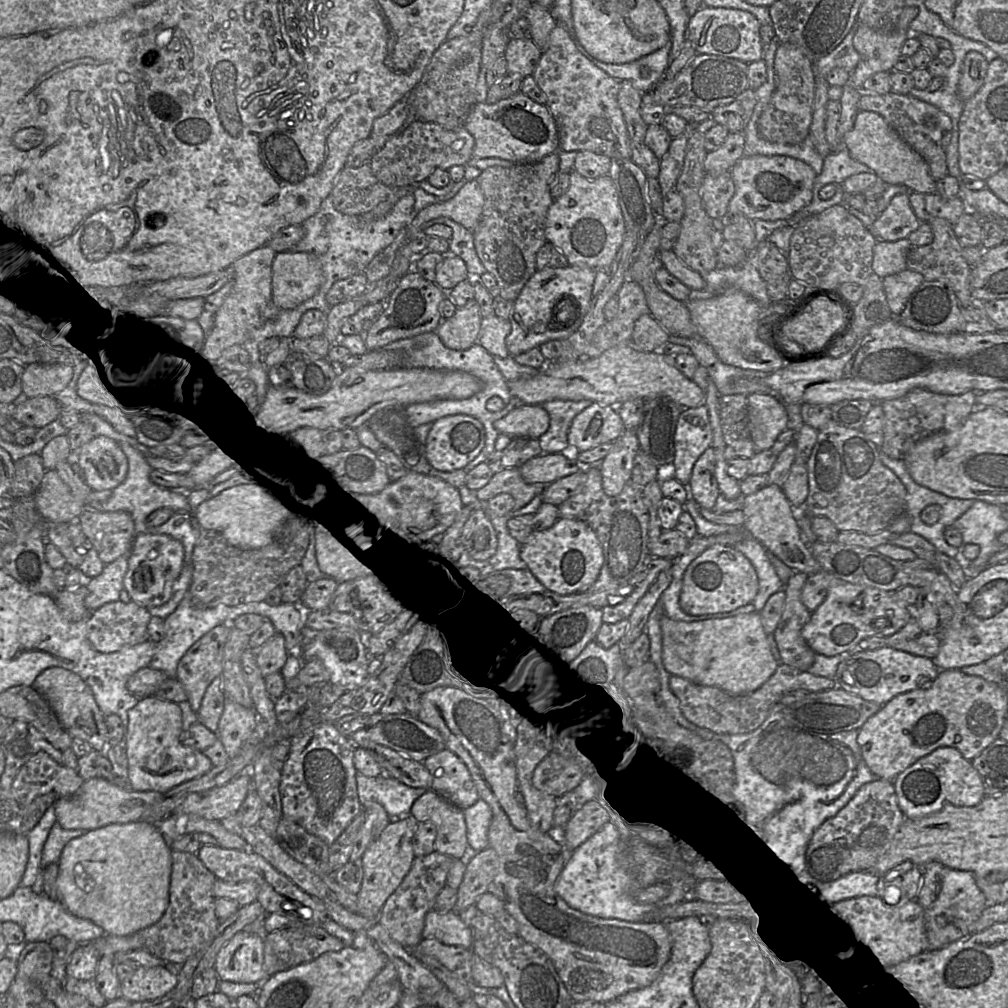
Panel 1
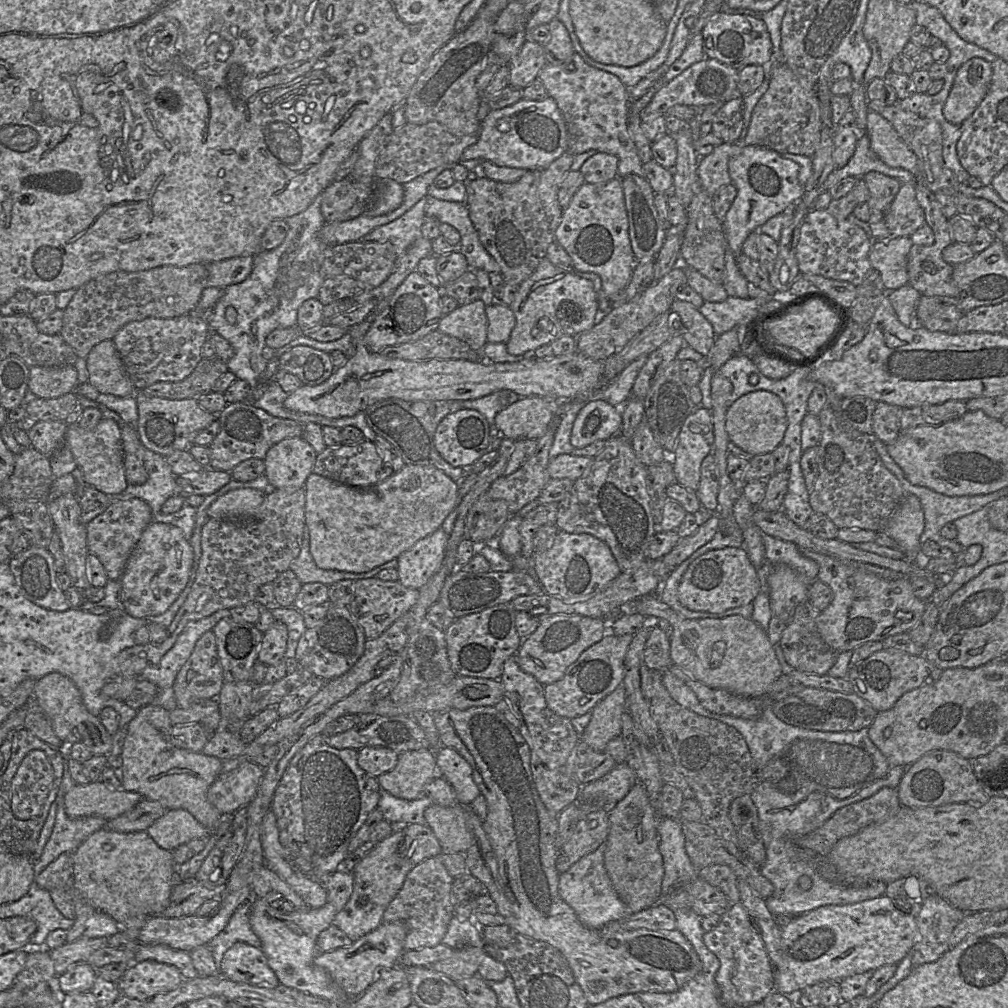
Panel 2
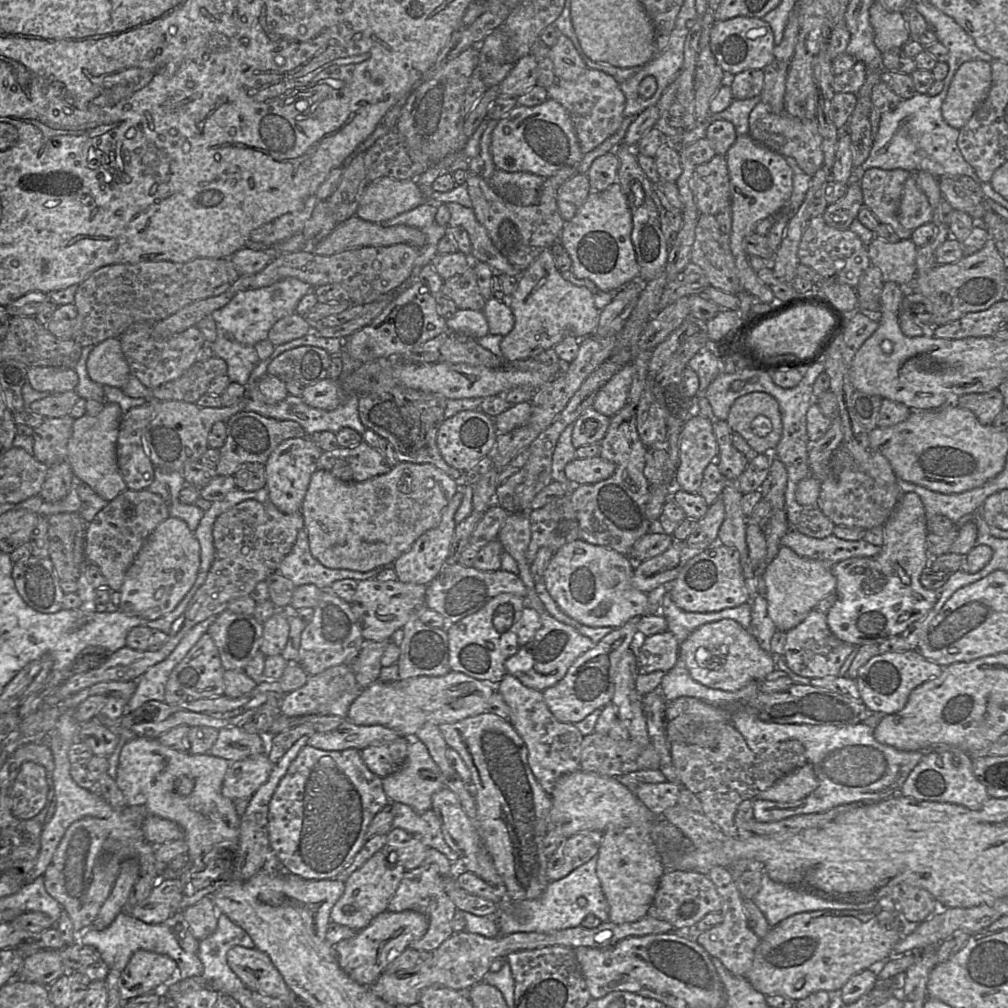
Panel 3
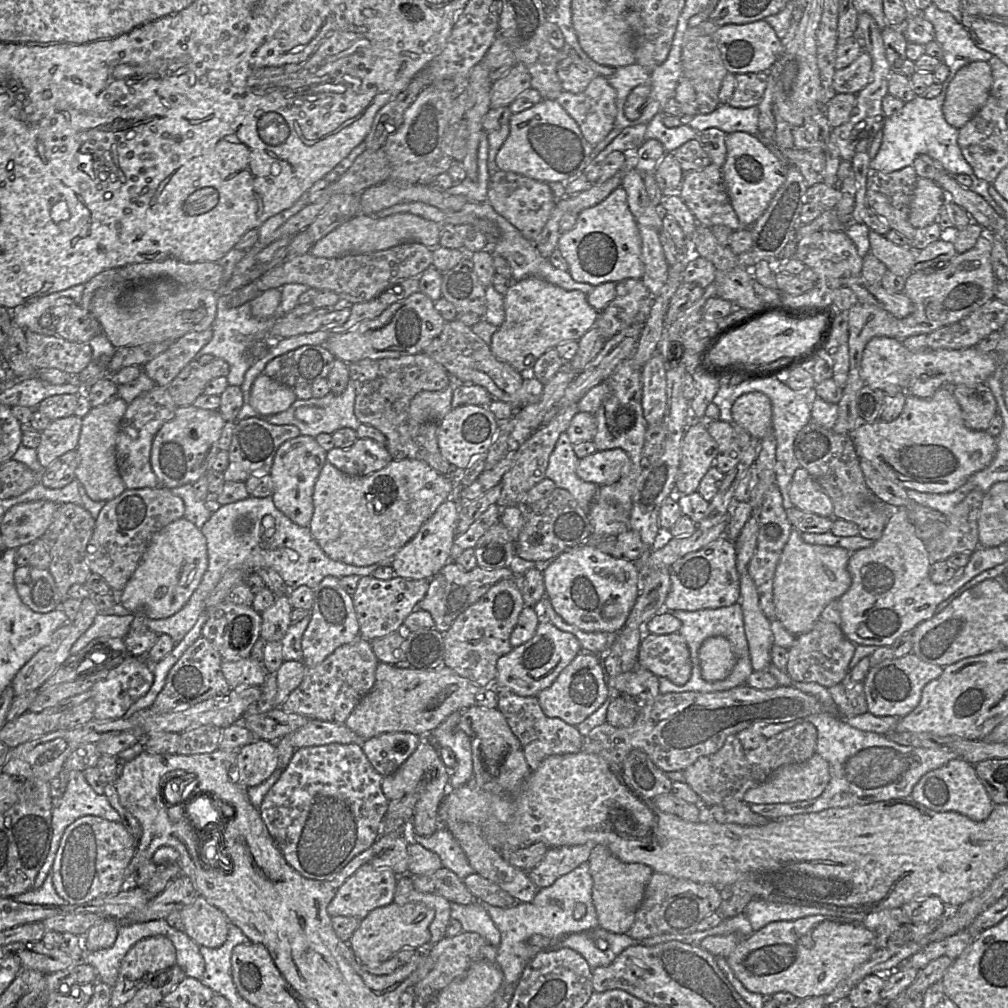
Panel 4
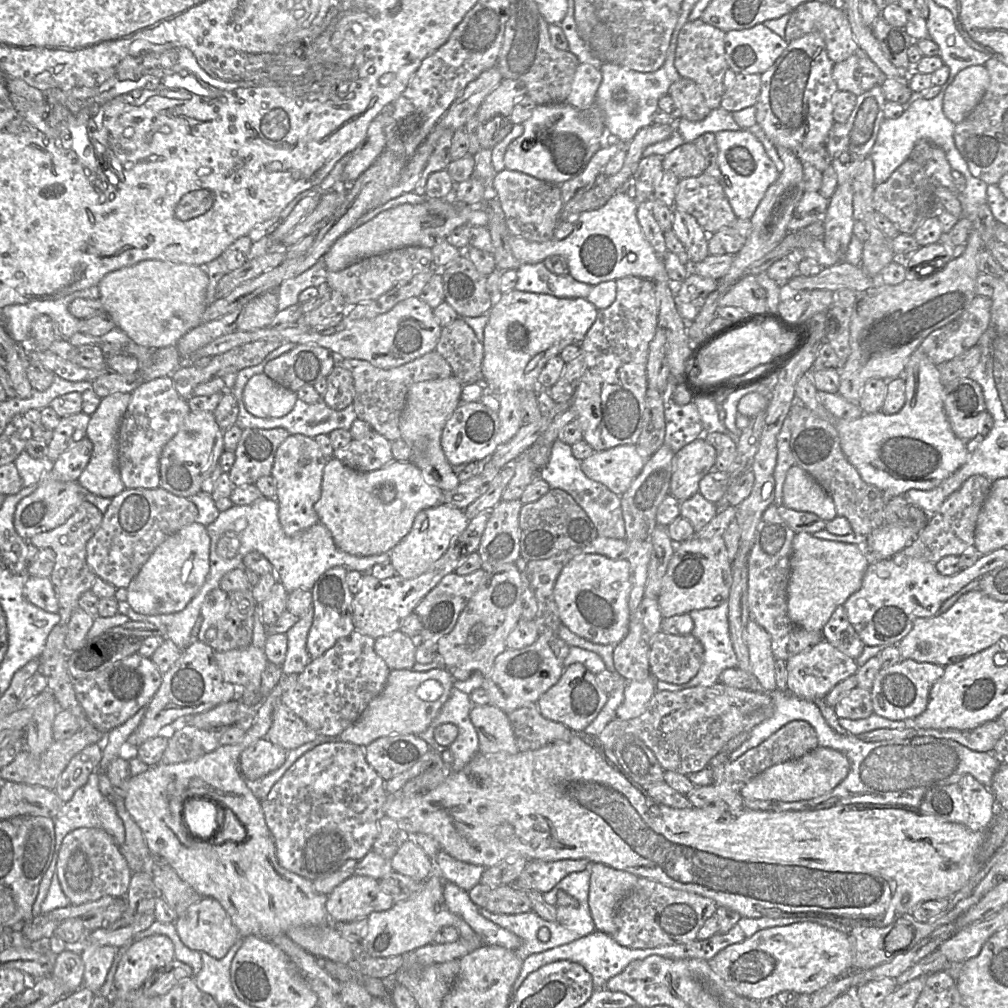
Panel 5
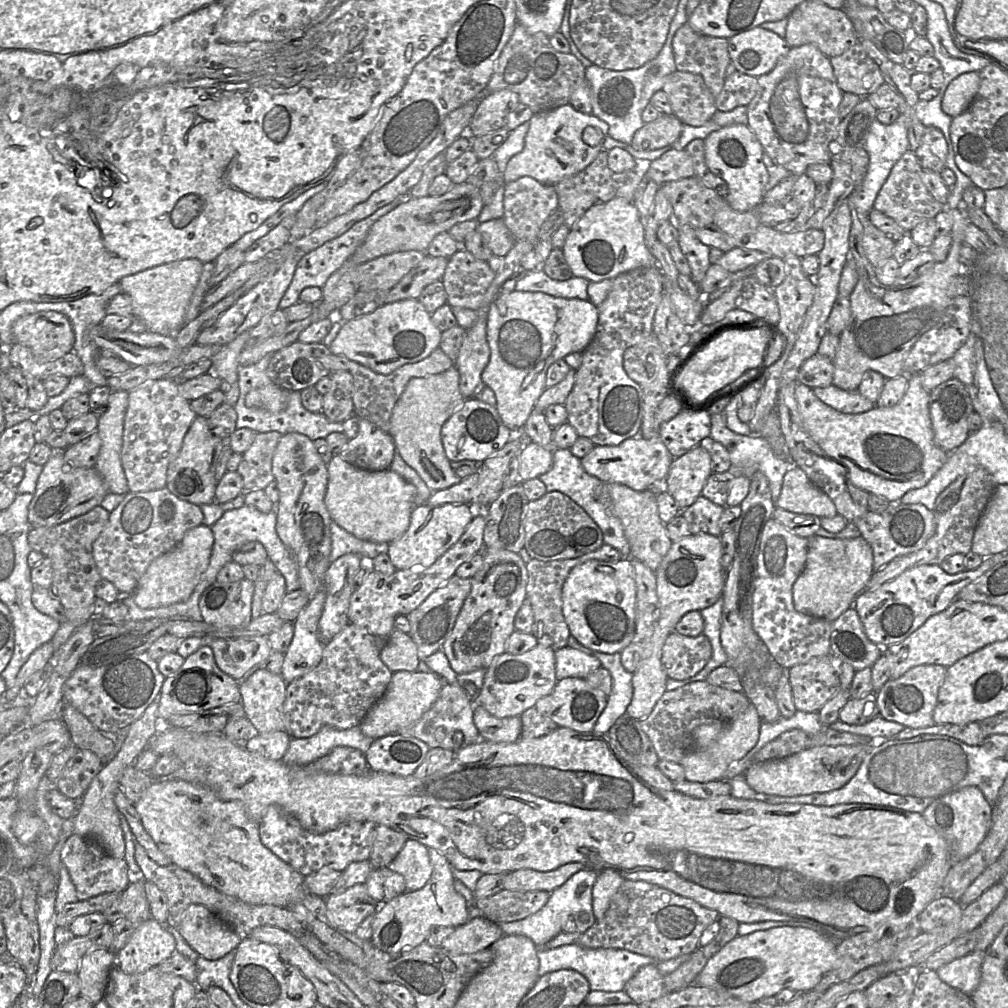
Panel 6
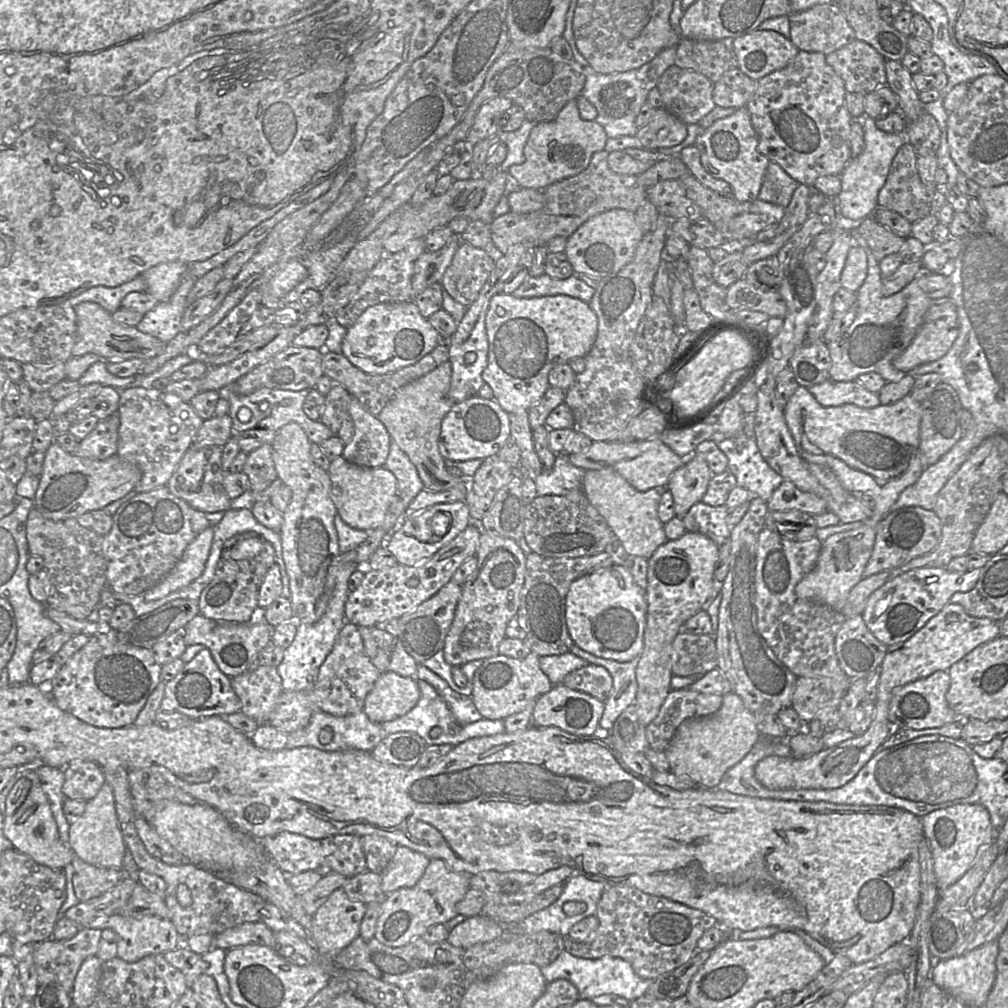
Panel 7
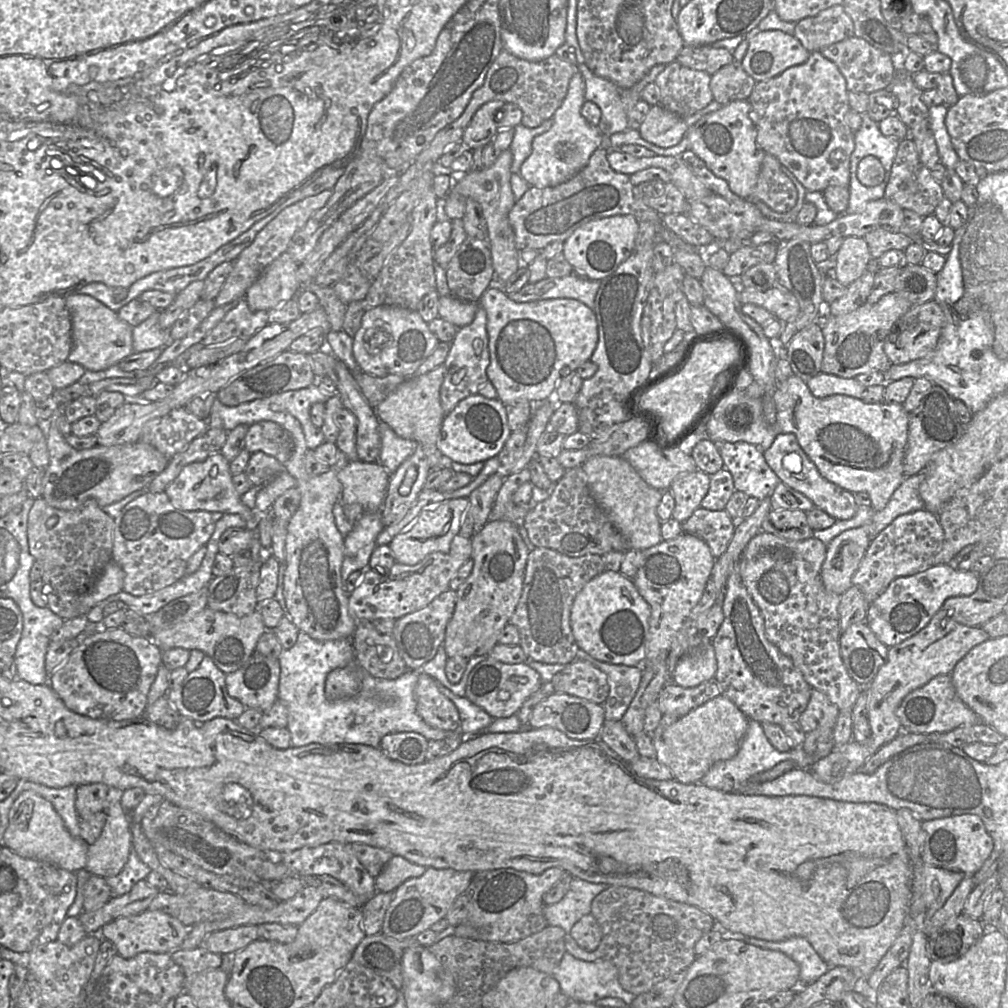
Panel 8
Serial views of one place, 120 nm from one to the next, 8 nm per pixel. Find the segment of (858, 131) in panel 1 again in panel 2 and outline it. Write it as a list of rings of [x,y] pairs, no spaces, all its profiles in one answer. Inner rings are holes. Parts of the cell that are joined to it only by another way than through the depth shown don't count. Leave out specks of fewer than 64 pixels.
[[[869,110],[866,134],[871,149],[885,164],[893,168],[903,168],[915,176],[919,175],[916,155],[886,118]]]

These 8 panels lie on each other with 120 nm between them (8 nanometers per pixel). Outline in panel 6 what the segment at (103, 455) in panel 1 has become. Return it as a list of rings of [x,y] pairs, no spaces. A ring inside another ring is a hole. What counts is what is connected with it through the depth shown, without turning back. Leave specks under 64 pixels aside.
[[[110,391],[106,410],[98,416],[96,431],[102,443],[94,466],[102,476],[109,492],[123,495],[129,492],[120,460],[127,404],[128,392]]]

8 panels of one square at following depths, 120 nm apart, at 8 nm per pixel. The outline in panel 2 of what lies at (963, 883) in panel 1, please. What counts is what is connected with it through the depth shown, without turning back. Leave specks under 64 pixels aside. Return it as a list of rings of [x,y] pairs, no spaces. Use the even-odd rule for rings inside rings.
[[[931,893],[916,917],[918,937],[911,950],[912,967],[935,962],[945,954],[953,930],[966,914]]]

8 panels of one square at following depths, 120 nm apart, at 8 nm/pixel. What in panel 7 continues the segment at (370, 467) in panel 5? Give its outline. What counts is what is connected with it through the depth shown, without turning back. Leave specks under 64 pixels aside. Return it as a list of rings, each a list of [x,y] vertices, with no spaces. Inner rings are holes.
[[[353,396],[350,397],[348,413],[354,423],[354,434],[345,445],[342,457],[362,467],[383,466],[391,444],[391,436],[386,427]]]

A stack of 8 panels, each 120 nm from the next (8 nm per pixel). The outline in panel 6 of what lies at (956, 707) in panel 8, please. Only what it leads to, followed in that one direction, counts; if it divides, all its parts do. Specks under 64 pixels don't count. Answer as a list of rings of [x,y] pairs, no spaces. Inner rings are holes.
[[[923,664],[909,669],[897,679],[889,679],[876,693],[879,716],[904,727],[920,728],[934,725],[932,714],[945,672],[946,668],[942,665]]]

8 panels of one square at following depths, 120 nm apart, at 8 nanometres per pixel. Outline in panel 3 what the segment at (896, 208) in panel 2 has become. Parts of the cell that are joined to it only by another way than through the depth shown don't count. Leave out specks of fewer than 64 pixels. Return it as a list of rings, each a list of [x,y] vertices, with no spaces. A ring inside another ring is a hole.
[[[910,175],[905,181],[902,191],[898,212],[899,222],[904,228],[914,230],[921,225],[930,223],[932,213],[933,209],[926,195],[916,184],[914,177]]]

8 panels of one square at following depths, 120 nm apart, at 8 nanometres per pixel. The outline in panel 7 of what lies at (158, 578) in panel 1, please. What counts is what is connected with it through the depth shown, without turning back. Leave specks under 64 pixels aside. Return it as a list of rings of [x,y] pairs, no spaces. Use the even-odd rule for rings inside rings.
[[[211,526],[202,531],[188,544],[170,573],[159,584],[143,593],[144,599],[146,601],[161,599],[190,585],[200,577],[210,554],[213,535]]]

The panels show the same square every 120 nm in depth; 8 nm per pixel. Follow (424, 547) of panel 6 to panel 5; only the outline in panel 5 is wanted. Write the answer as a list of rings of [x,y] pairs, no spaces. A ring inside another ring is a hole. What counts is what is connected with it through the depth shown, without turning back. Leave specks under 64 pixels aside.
[[[444,503],[420,511],[410,532],[390,551],[395,574],[411,579],[426,572],[447,551],[453,539],[465,530],[469,521],[464,510]]]

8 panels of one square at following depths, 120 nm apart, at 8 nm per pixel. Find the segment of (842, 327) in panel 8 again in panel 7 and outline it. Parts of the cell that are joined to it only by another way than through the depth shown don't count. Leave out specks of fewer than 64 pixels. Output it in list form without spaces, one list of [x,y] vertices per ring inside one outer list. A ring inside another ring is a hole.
[[[852,225],[854,245],[863,247],[867,254],[868,271],[864,283],[856,292],[857,315],[853,323],[835,340],[826,343],[831,358],[829,378],[834,381],[853,381],[861,374],[876,372],[886,382],[899,381],[906,373],[896,369],[893,360],[898,357],[916,336],[924,315],[932,303],[918,284],[918,276],[899,292],[885,296],[879,262],[865,239]]]

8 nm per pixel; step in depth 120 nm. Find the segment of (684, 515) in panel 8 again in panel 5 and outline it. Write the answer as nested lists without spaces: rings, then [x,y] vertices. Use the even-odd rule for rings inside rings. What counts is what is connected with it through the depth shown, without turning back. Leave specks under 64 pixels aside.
[[[702,436],[681,448],[673,459],[670,494],[681,503],[699,492],[699,482],[714,469],[715,460],[715,448]]]

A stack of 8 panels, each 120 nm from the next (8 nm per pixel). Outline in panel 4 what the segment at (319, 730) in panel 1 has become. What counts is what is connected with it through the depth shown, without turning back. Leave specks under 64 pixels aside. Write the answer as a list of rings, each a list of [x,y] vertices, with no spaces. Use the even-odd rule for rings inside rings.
[[[332,743],[296,749],[259,808],[286,862],[305,878],[327,881],[355,856],[370,848],[381,834],[382,821],[388,808],[389,800],[382,792],[382,778],[370,764],[360,744]]]

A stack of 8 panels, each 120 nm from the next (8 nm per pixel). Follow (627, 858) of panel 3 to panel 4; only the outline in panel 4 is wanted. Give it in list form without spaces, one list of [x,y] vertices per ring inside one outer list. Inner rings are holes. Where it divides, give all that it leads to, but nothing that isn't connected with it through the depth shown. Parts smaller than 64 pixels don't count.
[[[603,844],[593,845],[588,863],[593,880],[592,901],[599,927],[615,934],[627,933],[634,923],[635,914],[643,900],[653,870],[644,864],[620,861]]]

